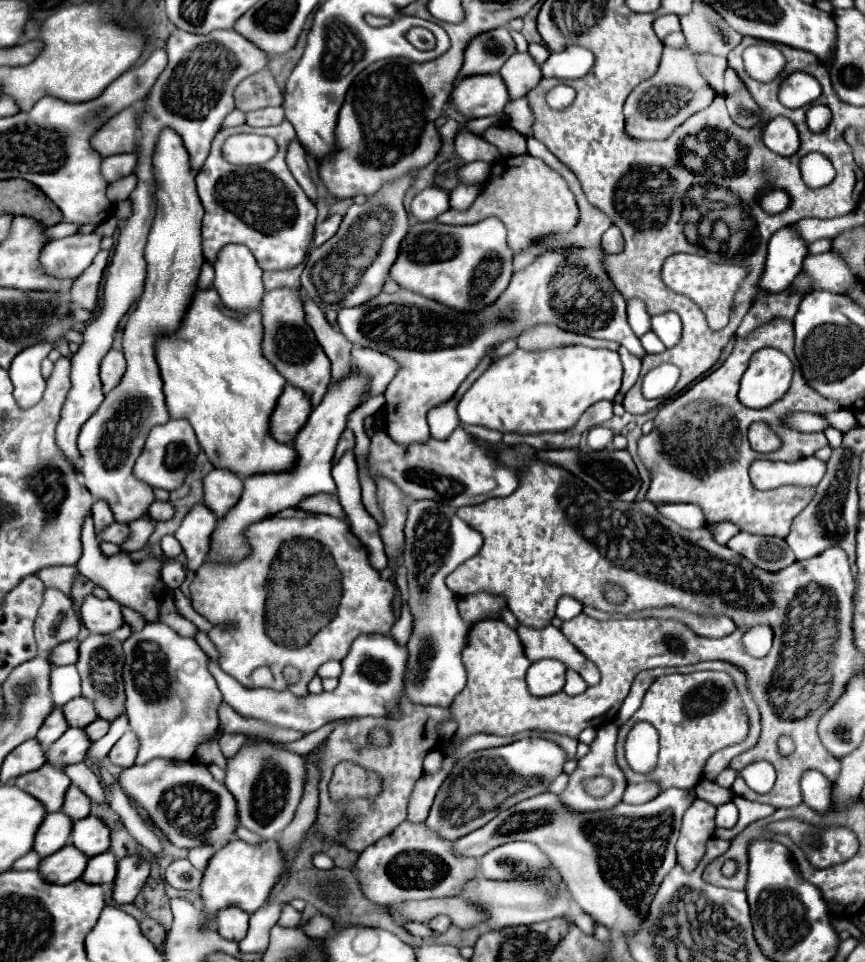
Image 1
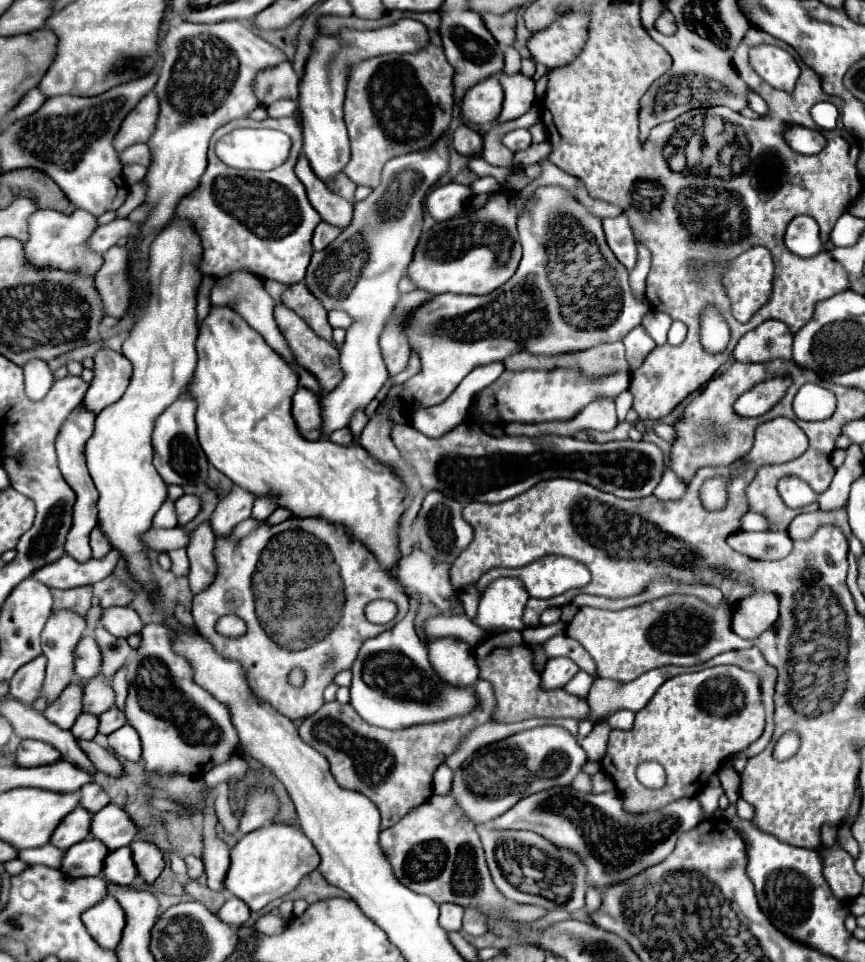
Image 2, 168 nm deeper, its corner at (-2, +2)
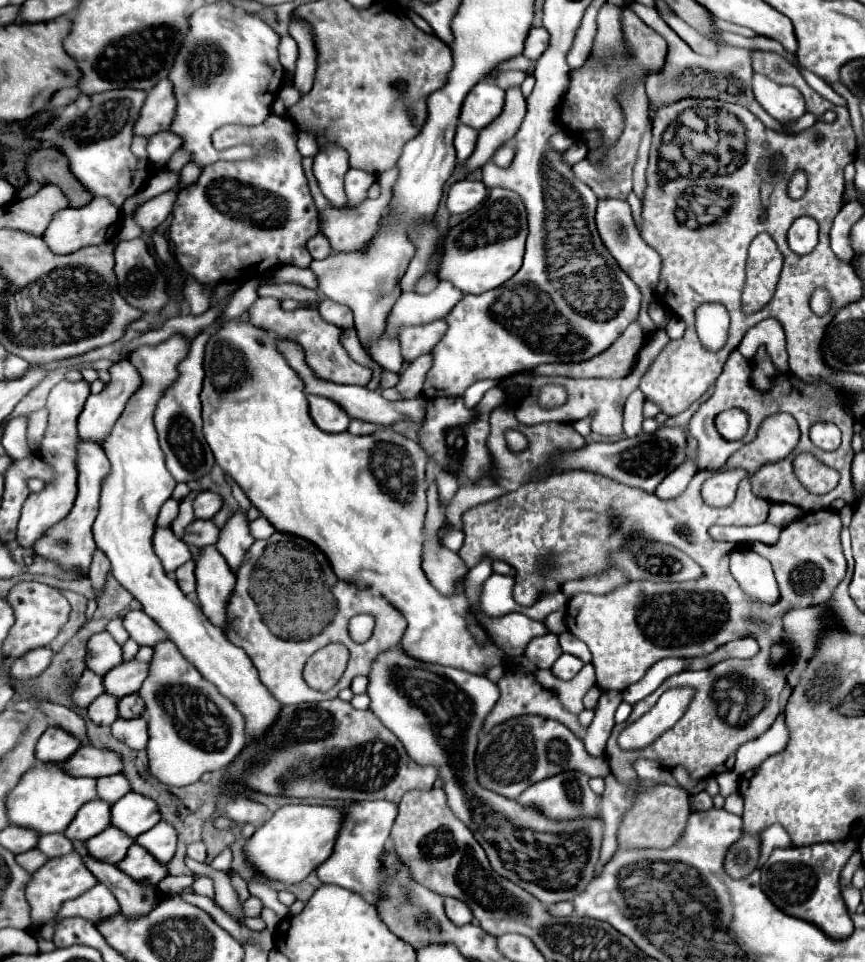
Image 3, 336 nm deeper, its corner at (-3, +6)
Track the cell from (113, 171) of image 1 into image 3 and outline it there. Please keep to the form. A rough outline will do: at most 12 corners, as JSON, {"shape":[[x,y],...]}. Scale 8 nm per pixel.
{"shape":[[171,131],[149,137],[147,157],[163,167],[183,139]]}

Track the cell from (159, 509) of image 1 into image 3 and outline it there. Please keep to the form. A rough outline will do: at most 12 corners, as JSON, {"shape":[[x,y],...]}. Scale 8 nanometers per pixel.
{"shape":[[201,491],[193,501],[197,519],[213,519],[221,495]]}

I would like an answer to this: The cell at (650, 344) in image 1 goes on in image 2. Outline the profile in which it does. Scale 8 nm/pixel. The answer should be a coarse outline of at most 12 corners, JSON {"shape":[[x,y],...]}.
{"shape":[[650,309],[642,327],[656,341],[666,343],[672,319]]}

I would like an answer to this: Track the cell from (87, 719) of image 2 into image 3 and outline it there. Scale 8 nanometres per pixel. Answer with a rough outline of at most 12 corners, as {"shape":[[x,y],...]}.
{"shape":[[99,695],[89,705],[97,725],[111,725],[119,715],[117,697]]}

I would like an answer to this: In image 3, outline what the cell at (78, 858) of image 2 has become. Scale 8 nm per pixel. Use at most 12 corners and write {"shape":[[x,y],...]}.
{"shape":[[109,827],[85,841],[95,859],[119,863],[135,843]]}

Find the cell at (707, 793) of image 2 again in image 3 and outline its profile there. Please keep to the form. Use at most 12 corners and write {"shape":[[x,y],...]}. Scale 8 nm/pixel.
{"shape":[[733,771],[717,775],[721,795],[737,793],[739,775]]}

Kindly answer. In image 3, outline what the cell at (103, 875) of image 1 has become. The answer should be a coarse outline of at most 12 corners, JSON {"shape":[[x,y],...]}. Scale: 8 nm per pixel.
{"shape":[[137,843],[119,863],[135,881],[157,885],[169,875],[157,861]]}

